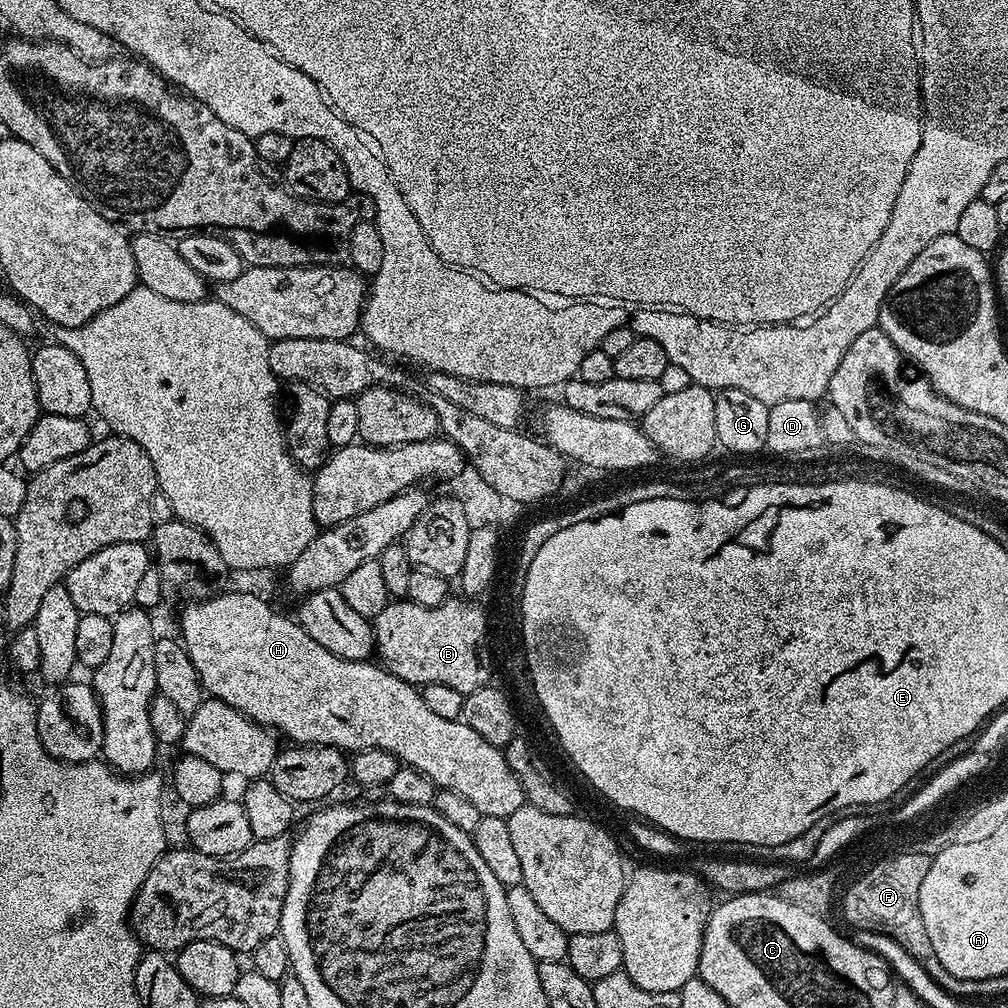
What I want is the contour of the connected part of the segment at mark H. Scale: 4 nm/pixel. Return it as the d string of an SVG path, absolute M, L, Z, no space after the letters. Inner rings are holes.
M222 592L209 595L201 600L204 600L201 604L188 604L185 606L184 613L180 616L181 634L179 633L179 635L182 637L184 649L188 651L190 658L194 662L194 670L198 670L200 681L204 683L205 693L211 699L226 702L231 708L247 716L249 720L253 720L256 724L261 724L262 727L279 734L281 737L284 735L288 742L296 746L327 746L329 748L338 748L345 754L355 754L361 752L364 748L386 750L390 754L394 754L401 765L426 774L426 778L430 778L437 789L454 790L456 793L462 794L462 798L470 798L470 802L474 802L474 806L478 806L481 816L502 816L506 818L510 814L514 814L514 810L518 810L526 803L522 786L518 782L514 770L510 770L503 751L497 745L486 742L486 738L482 738L482 734L478 734L475 730L470 730L470 726L466 726L461 719L447 720L446 718L438 718L438 714L434 714L426 707L421 689L406 683L402 678L398 678L388 671L387 667L381 666L379 663L377 663L378 665L372 664L373 662L368 660L347 660L330 654L330 650L326 650L326 646L318 646L318 642L314 642L314 638L310 638L310 634L306 634L304 627L293 617L291 620L290 617L283 616L280 612L275 612L264 601L267 599L255 592Z

